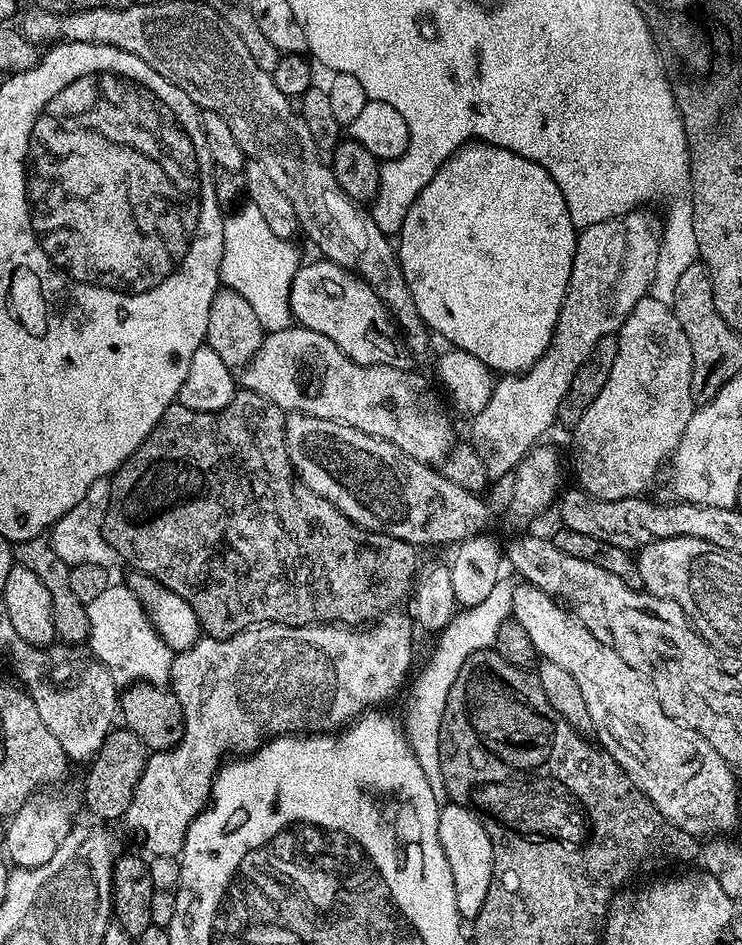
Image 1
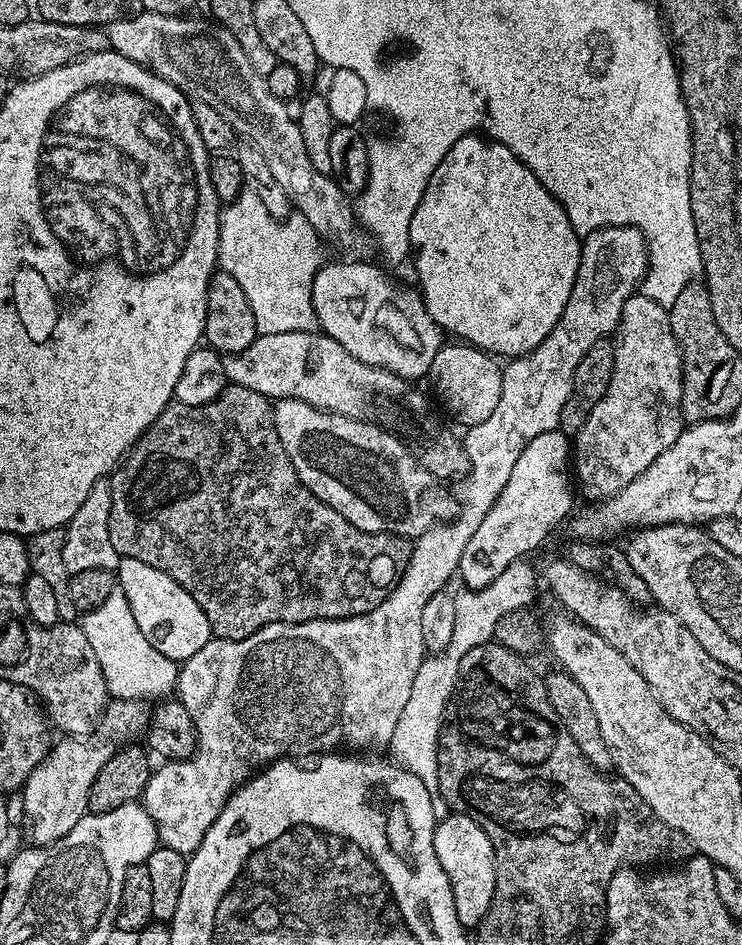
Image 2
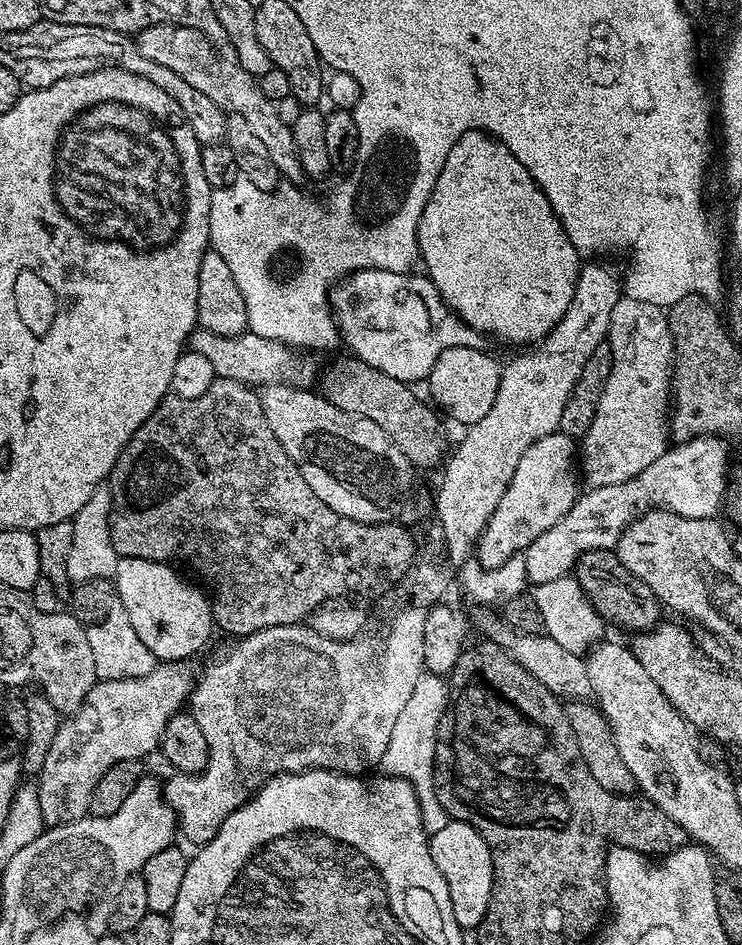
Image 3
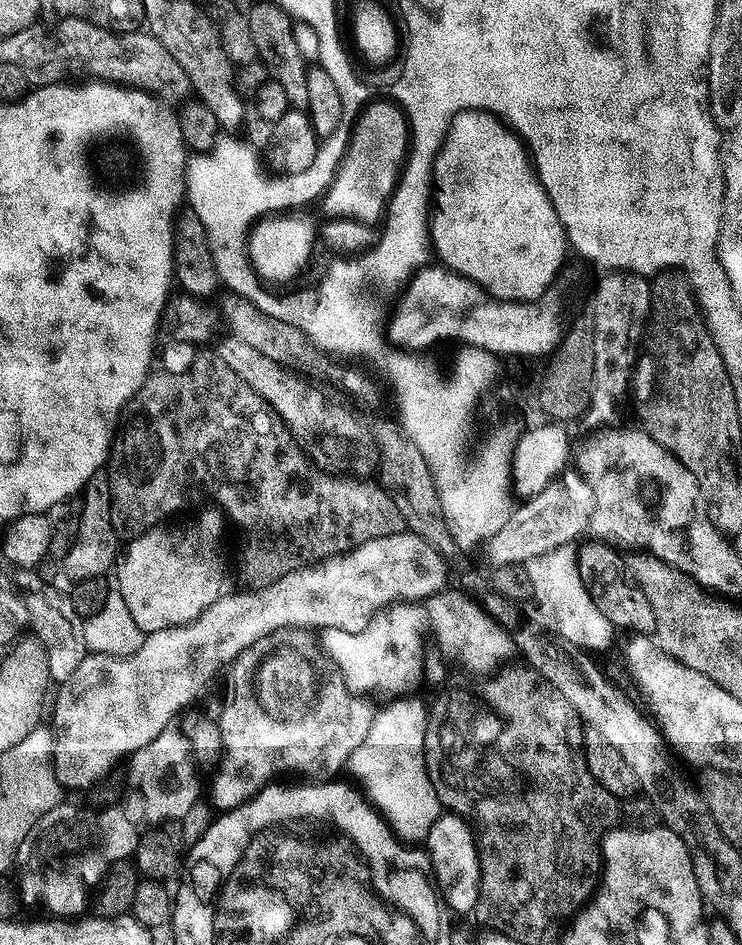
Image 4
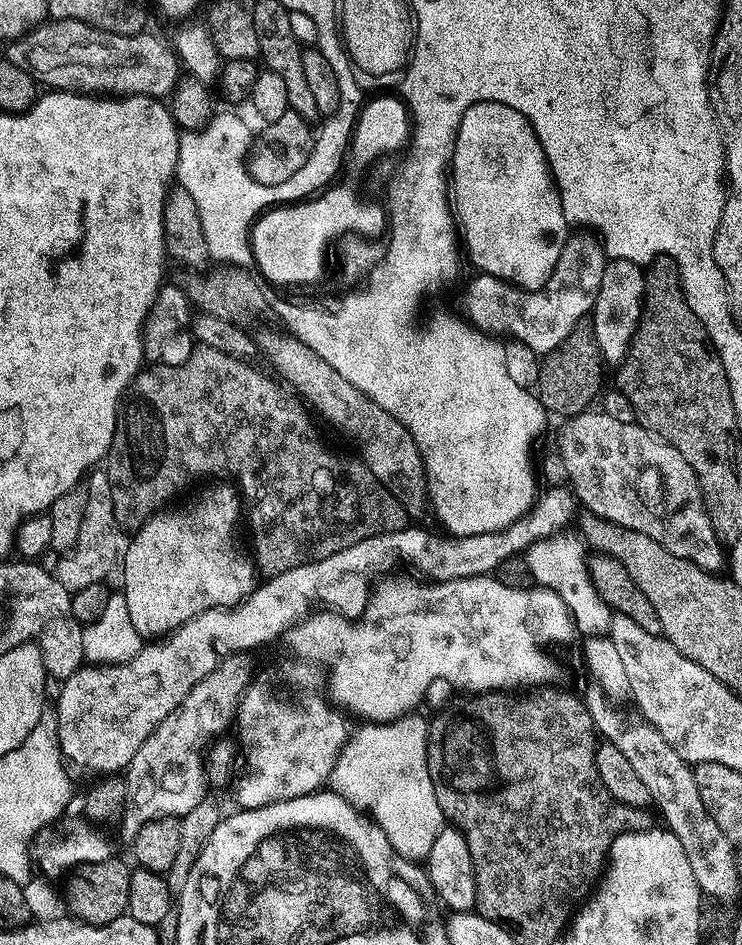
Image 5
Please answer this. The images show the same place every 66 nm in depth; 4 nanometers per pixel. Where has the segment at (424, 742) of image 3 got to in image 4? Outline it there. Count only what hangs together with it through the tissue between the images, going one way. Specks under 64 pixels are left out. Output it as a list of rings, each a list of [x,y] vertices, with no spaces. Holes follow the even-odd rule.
[[[400,698],[389,710],[389,720],[384,720],[372,731],[368,737],[359,744],[352,752],[352,757],[348,759],[347,771],[352,771],[352,776],[357,780],[355,783],[362,789],[363,795],[378,809],[381,816],[388,821],[393,832],[405,842],[412,840],[427,841],[432,833],[432,827],[442,815],[442,805],[430,778],[426,774],[425,764],[421,764],[421,751],[425,741],[427,730],[427,718],[429,709],[426,704],[416,698]]]

